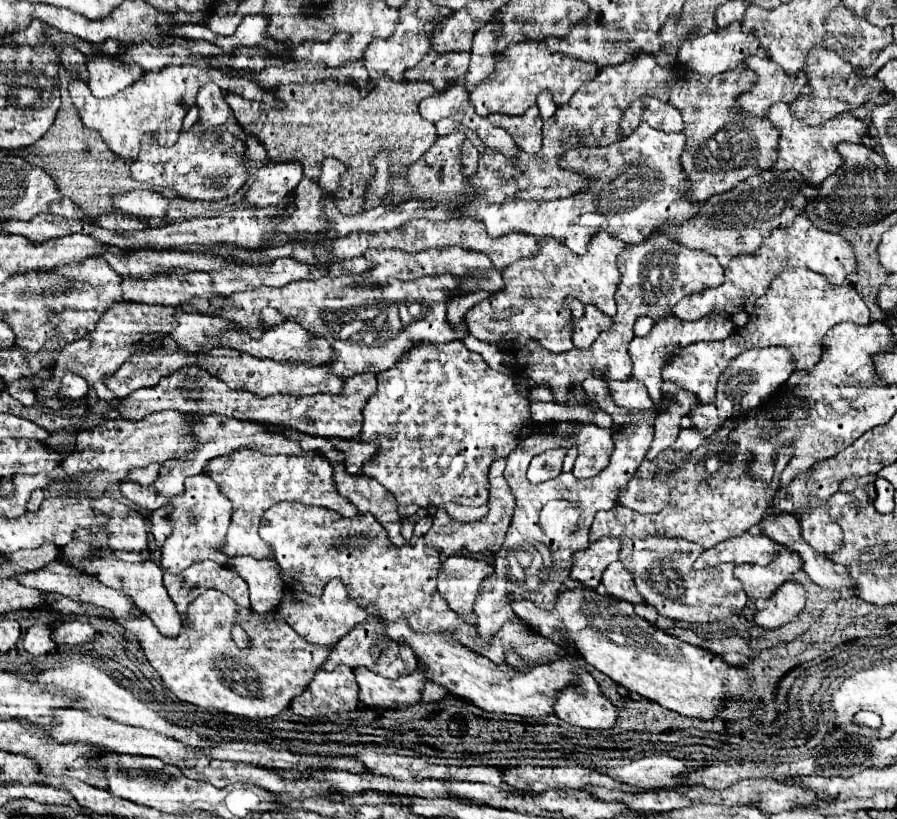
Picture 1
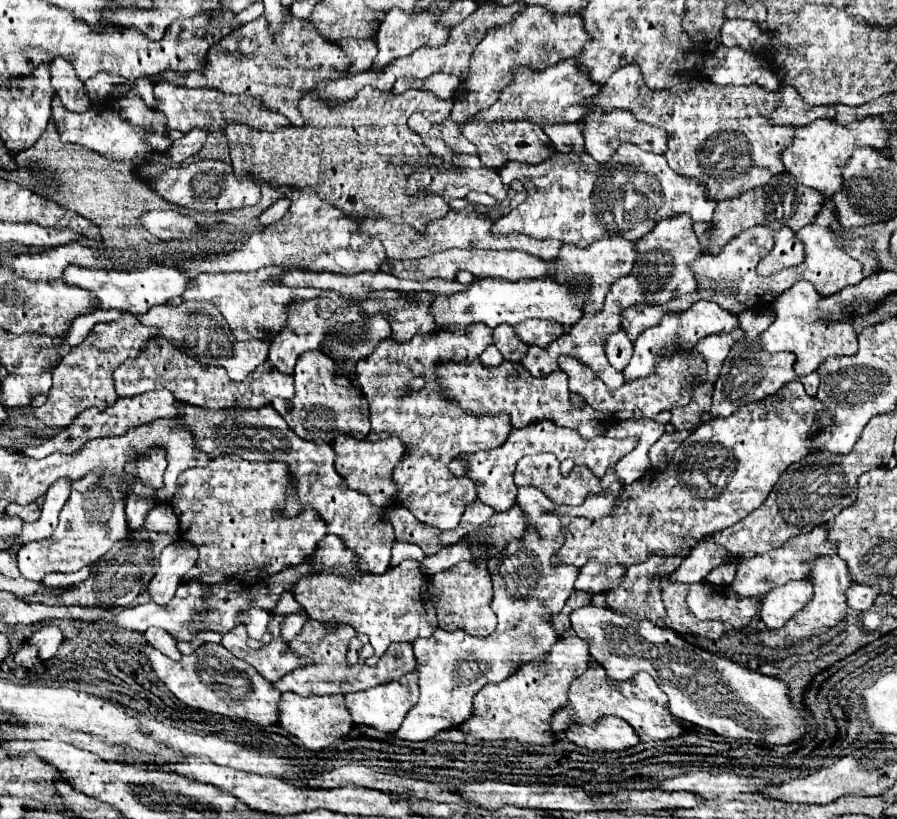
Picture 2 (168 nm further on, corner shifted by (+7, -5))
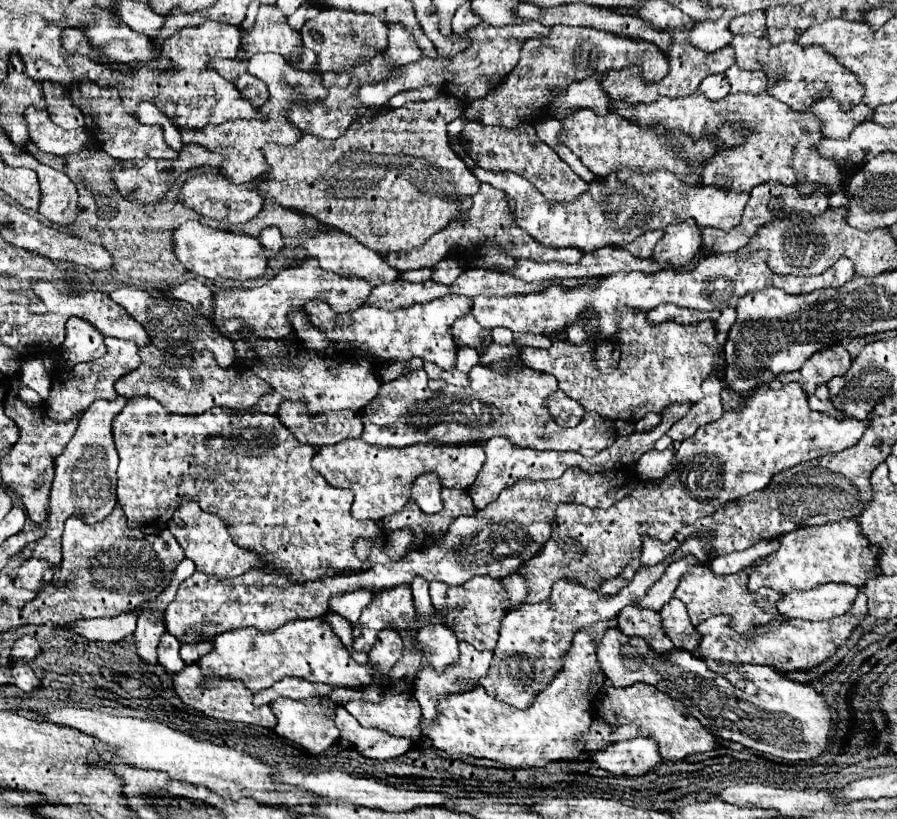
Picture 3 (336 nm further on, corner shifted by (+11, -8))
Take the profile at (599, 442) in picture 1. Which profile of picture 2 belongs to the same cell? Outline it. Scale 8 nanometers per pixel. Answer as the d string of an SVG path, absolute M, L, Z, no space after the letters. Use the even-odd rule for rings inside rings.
M537 422L537 424L525 426L525 428L519 428L519 430L511 430L511 434L503 446L473 454L467 476L477 486L477 498L481 502L491 506L495 512L505 512L515 504L515 500L513 500L513 470L523 456L551 452L551 454L555 454L555 458L559 462L563 462L565 458L573 458L575 464L583 464L597 478L603 478L605 470L609 470L609 466L615 466L625 454L629 454L629 450L633 450L633 446L635 446L635 438L615 440L615 438L607 438L607 436L601 436L601 438L597 436L593 440L583 440L579 434L573 434L573 430L569 430L569 428L555 426L553 422Z

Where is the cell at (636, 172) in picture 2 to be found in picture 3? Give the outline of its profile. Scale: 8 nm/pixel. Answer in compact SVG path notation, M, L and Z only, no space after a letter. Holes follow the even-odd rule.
M479 169L477 177L515 199L515 223L535 241L549 247L577 247L581 253L589 253L605 245L625 245L647 231L665 229L665 225L681 223L687 217L693 217L699 227L733 229L741 221L743 207L749 199L747 193L705 185L685 185L669 171L643 173L639 169L623 169L605 179L597 177L589 181L589 191L579 195L575 201L563 203L545 199L531 181L511 171L489 173Z

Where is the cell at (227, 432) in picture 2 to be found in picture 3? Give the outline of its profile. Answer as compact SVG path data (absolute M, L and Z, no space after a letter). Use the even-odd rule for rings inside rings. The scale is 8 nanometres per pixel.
M133 397L133 401L115 417L113 437L121 459L117 469L117 501L129 527L137 527L143 533L161 533L173 515L173 509L185 495L199 501L201 509L225 517L233 539L241 547L253 549L269 561L265 571L277 569L289 573L293 581L365 571L363 561L355 553L355 543L361 537L377 539L381 535L379 523L371 519L357 521L351 517L353 491L329 485L311 465L315 449L299 443L295 435L279 423L277 415L211 409L209 413L185 417L165 411L165 407L151 397Z

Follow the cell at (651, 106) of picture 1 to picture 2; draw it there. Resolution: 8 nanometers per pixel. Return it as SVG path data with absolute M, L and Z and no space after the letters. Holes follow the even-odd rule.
M593 110L583 120L583 136L585 136L585 152L589 156L593 156L601 164L611 160L613 154L607 154L609 150L615 152L625 142L641 146L641 150L647 150L647 152L653 152L653 154L665 154L665 150L667 150L667 134L665 134L665 130L649 126L645 122L639 122L639 120L633 118L633 114L623 112L623 110L611 110L611 112Z

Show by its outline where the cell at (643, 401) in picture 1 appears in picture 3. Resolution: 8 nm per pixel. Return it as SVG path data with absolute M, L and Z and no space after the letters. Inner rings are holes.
M625 313L621 317L621 359L611 373L603 373L595 367L593 349L595 343L589 345L553 345L553 349L533 349L525 347L521 351L521 361L525 367L531 367L541 373L553 373L559 381L559 389L563 389L571 399L579 401L585 411L595 411L607 419L623 419L623 421L639 421L649 411L661 413L673 403L697 403L701 401L701 383L713 369L721 375L725 367L725 359L721 353L721 345L717 343L717 333L713 333L711 321L703 321L697 325L681 325L669 321L653 327L645 321L645 313Z

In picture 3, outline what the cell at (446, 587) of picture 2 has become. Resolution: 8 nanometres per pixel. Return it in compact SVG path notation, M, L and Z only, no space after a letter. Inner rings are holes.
M479 575L463 585L447 585L441 581L433 581L429 583L429 591L435 611L445 615L443 623L455 633L457 639L471 643L475 649L495 649L499 637L499 623L505 617L505 609L501 609L501 599L505 593L501 591L497 579Z

